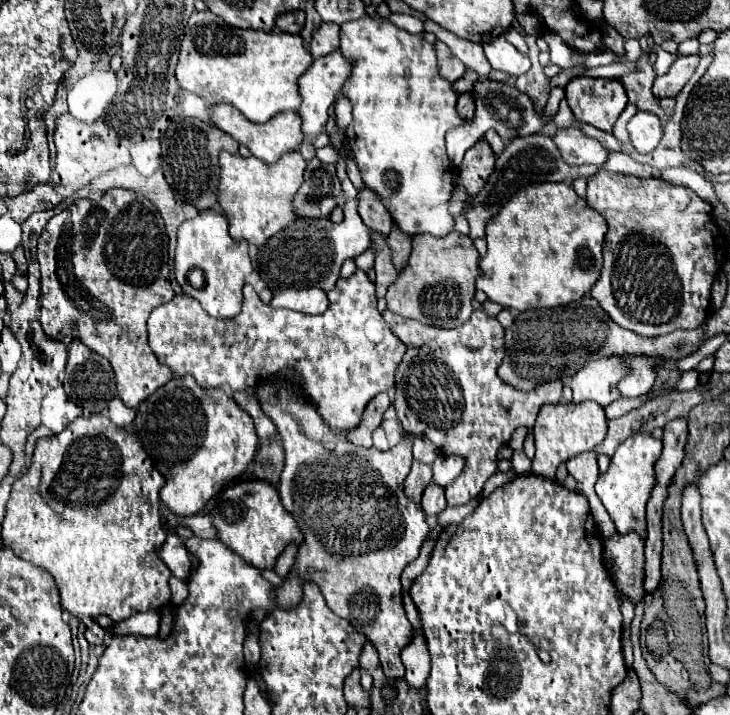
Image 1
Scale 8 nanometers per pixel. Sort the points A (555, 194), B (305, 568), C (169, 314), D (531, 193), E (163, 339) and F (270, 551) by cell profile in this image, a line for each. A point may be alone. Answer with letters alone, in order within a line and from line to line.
A D
B
C E
F

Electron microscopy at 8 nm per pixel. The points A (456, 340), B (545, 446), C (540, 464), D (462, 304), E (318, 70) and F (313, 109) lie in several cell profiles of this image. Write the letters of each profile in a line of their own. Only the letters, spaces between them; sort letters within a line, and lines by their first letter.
A
B C
D
E F

